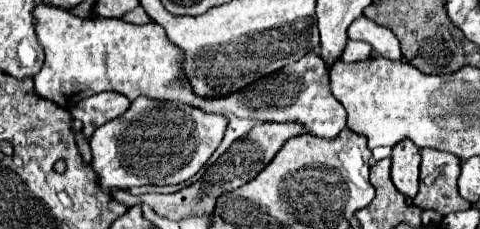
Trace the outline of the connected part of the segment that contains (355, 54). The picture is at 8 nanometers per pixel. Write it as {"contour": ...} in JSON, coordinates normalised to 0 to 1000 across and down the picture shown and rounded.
{"contour":[[[725,175],[725,201],[713,236],[717,271],[754,271],[763,253],[771,253],[771,236],[779,236],[779,218],[763,192],[763,183],[742,183],[742,175]]]}

